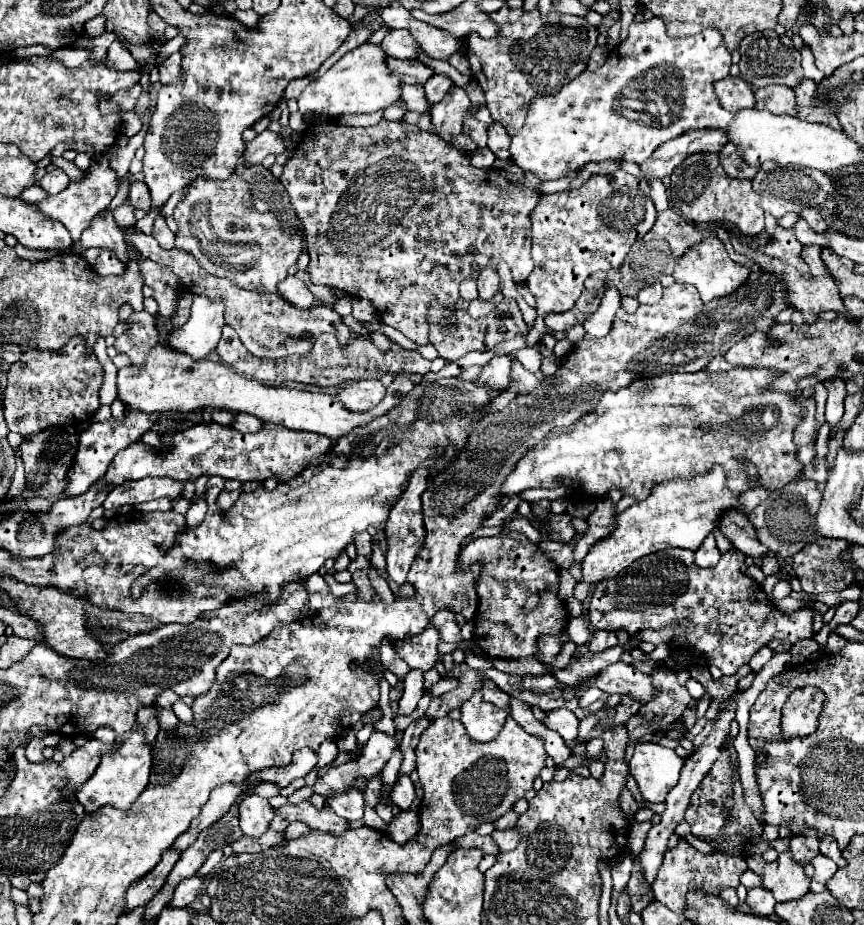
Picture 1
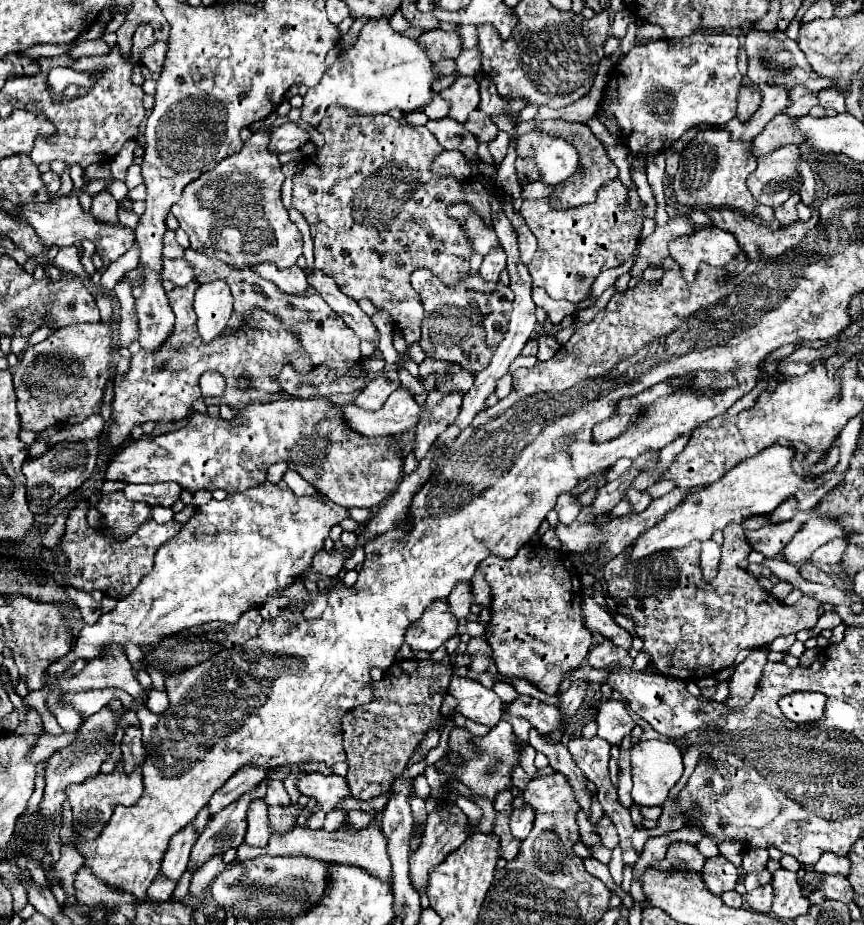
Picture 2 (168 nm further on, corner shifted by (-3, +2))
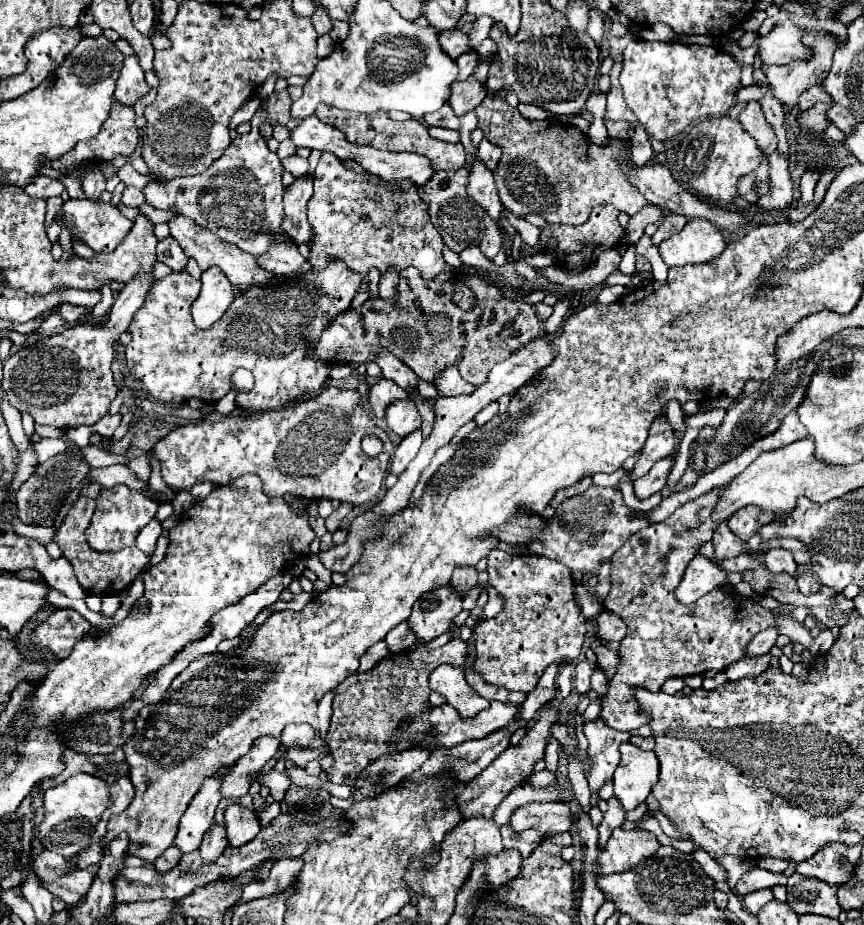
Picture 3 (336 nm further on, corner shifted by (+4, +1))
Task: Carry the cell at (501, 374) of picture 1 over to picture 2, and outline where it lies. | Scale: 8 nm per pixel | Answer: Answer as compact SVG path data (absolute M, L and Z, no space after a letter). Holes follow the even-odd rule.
M433 389L427 395L425 401L427 415L417 423L417 443L413 449L417 459L423 459L433 441L437 439L437 435L443 433L443 429L457 419L463 397L465 397L463 391L443 393L439 389Z

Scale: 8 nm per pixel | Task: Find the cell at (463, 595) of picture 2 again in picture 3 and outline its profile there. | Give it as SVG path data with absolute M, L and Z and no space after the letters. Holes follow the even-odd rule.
M460 566L458 570L454 570L450 584L460 592L460 594L468 594L468 590L476 584L478 576L476 576L476 568L474 566Z

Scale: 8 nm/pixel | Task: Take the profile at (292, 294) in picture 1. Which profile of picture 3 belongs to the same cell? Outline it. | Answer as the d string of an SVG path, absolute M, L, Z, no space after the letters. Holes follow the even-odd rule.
M180 214L172 216L168 220L168 228L170 228L170 236L180 244L180 248L186 252L188 258L194 258L196 260L196 264L200 266L200 270L206 270L208 266L218 266L218 268L224 270L224 274L228 276L228 280L234 286L240 286L240 284L246 284L246 286L264 286L272 278L270 272L262 270L256 264L256 260L254 260L252 254L246 254L246 252L238 250L238 246L220 240L218 234L214 234L210 230L202 230L202 226L196 226L186 216L180 216Z

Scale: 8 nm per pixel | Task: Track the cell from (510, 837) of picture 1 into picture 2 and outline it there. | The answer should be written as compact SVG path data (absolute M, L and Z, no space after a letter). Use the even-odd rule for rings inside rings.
M529 805L525 809L521 809L521 811L513 809L511 811L511 821L509 821L513 837L515 839L525 839L529 835L529 831L533 829L533 819L535 819L535 813L533 813L533 809Z

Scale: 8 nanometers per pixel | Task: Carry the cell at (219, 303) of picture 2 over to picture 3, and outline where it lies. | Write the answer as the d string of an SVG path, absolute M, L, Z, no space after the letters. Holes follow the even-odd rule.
M210 266L208 270L202 272L202 290L196 302L192 304L194 324L202 330L210 328L216 320L222 318L232 300L234 300L234 290L230 280L222 270Z

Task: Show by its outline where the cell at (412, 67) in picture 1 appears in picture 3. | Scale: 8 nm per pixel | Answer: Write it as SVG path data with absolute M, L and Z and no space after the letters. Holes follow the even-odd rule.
M468 52L468 54L462 54L458 58L458 66L460 66L460 74L458 74L458 80L466 80L474 68L482 62L482 56L478 52Z

